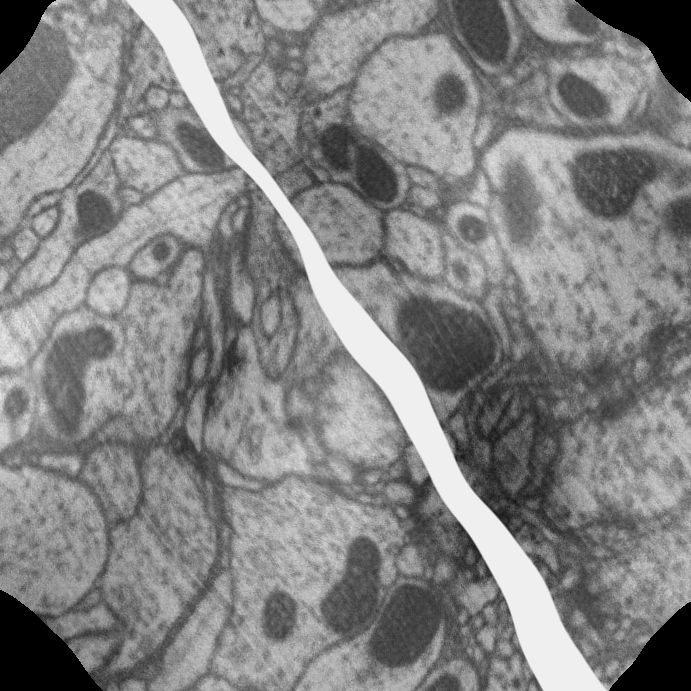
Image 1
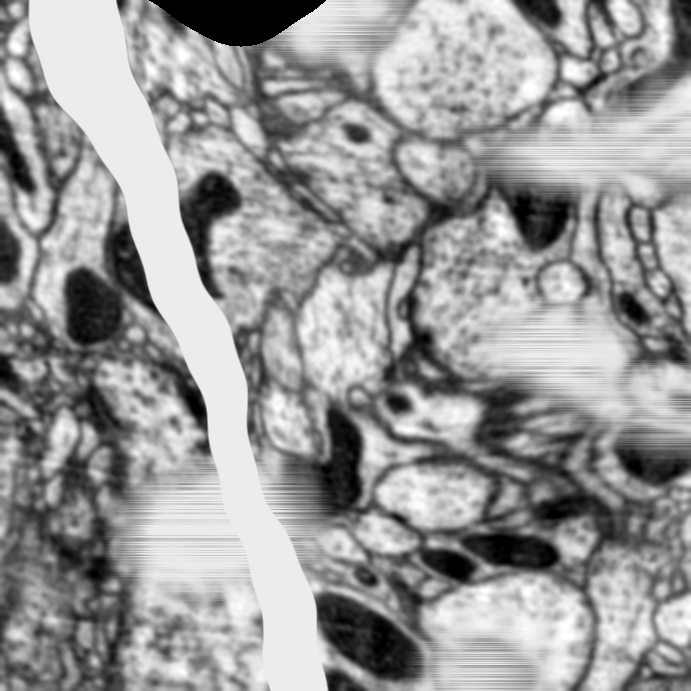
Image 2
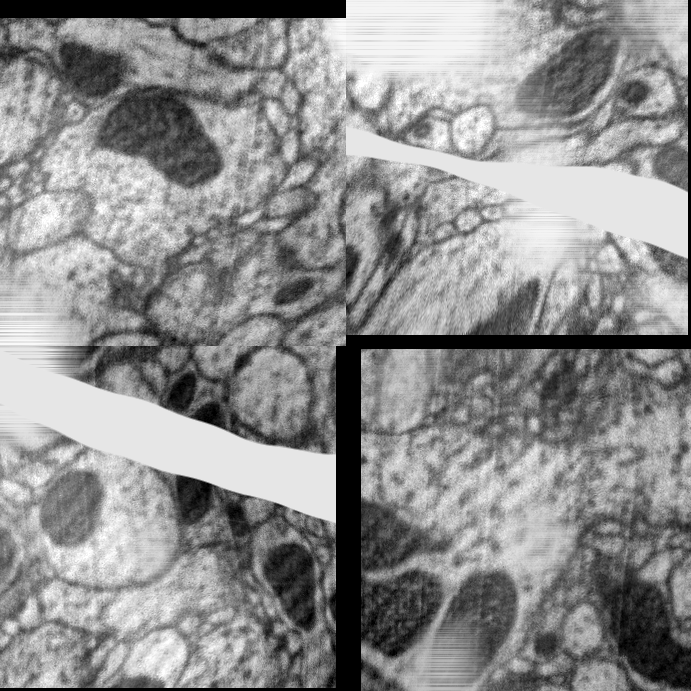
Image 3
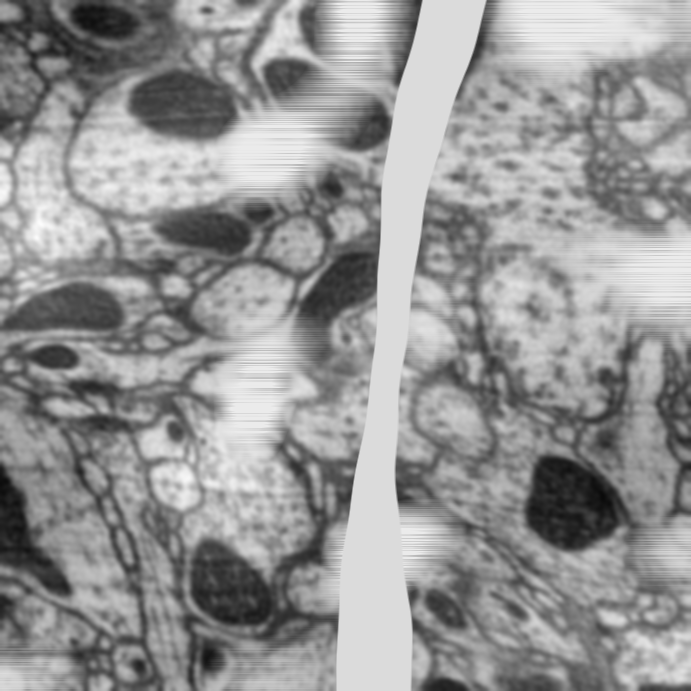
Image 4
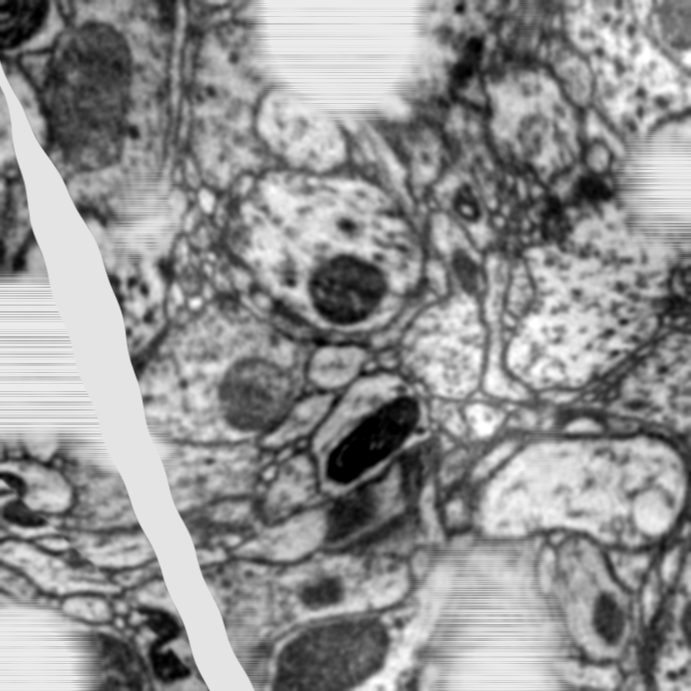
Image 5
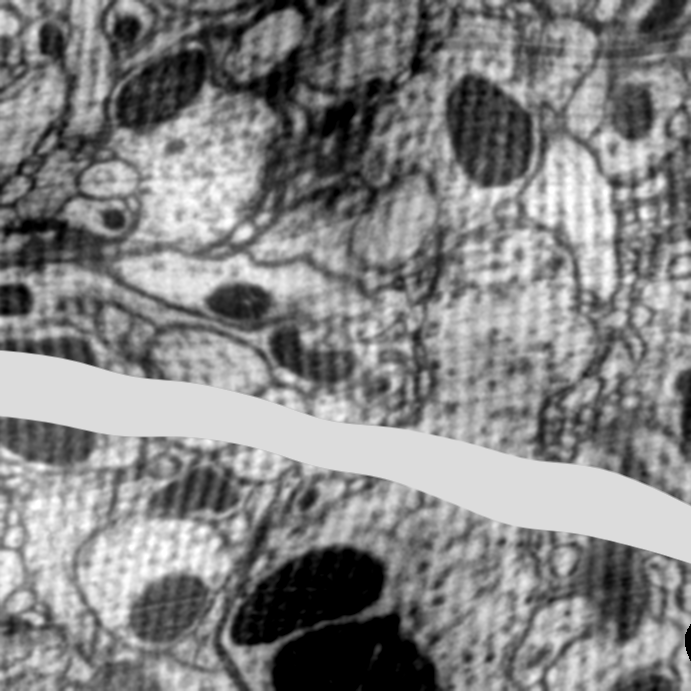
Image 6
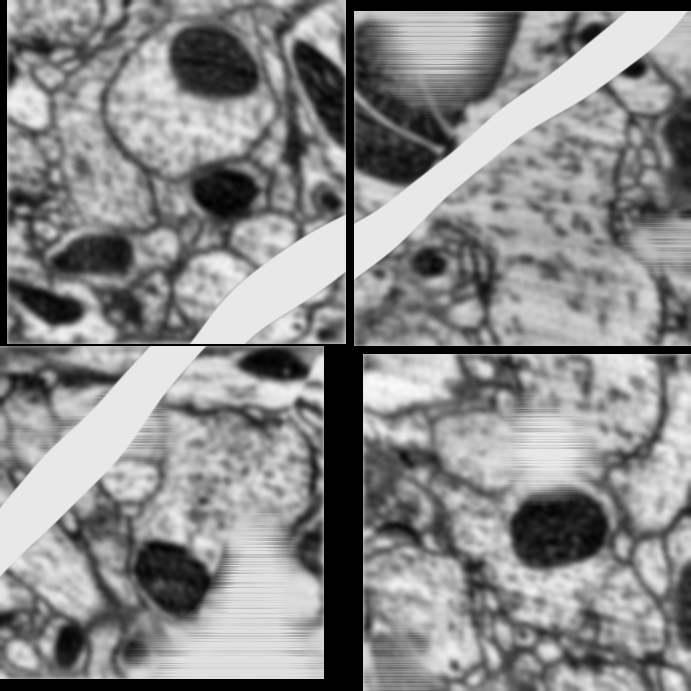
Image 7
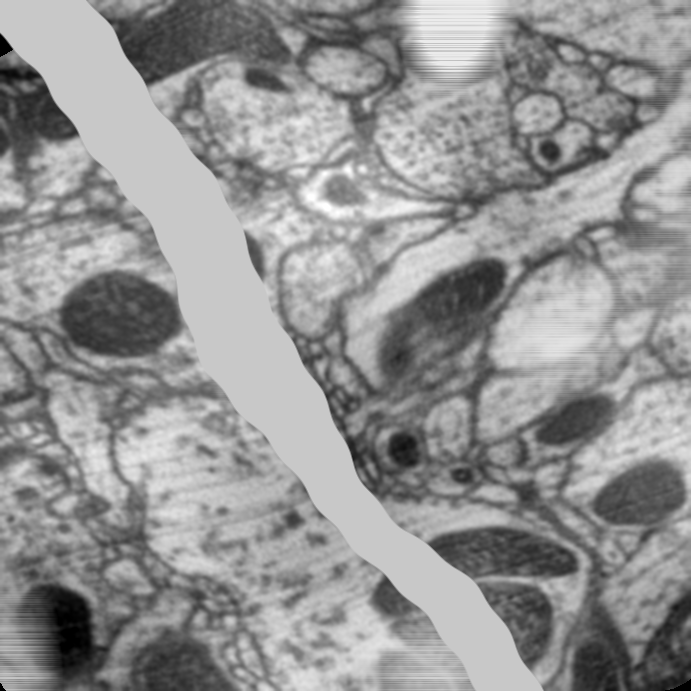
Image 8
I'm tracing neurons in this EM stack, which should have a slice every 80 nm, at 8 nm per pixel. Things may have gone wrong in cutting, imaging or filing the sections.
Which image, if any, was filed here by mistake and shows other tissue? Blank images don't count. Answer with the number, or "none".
5

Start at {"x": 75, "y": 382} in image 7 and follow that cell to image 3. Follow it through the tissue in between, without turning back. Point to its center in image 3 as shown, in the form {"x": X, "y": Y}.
{"x": 431, "y": 134}

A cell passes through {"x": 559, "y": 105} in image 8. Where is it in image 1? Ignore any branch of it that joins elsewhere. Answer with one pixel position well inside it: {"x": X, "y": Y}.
{"x": 108, "y": 291}

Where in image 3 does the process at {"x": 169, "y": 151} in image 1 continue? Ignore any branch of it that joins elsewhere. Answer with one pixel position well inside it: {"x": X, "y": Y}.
{"x": 53, "y": 301}

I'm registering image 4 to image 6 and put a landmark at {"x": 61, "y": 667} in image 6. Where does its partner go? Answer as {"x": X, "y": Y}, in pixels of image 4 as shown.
{"x": 33, "y": 75}

